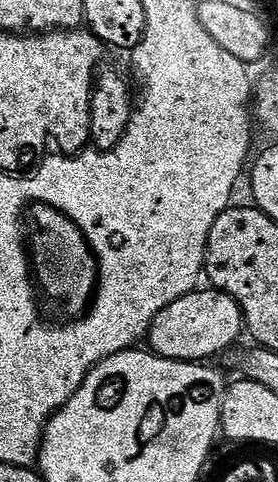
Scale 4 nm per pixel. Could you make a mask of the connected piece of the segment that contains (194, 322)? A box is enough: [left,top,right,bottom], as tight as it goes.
[147,288,243,363]

